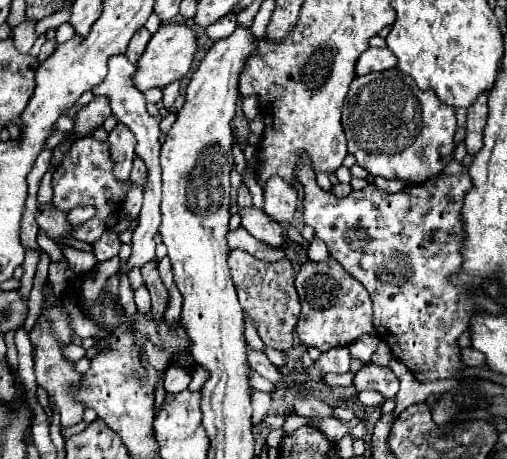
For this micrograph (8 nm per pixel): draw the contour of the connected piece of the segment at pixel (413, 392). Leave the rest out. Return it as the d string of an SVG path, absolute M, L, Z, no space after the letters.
M391 358L389 362L389 368L395 372L395 376L401 380L401 388L399 388L399 394L397 394L397 408L393 410L395 414L403 412L407 406L415 404L415 402L425 402L425 398L429 394L443 394L443 392L449 392L451 389L456 389L459 386L470 386L470 379L455 380L435 380L435 382L417 382L415 376L409 372L409 368L397 360L397 358Z

